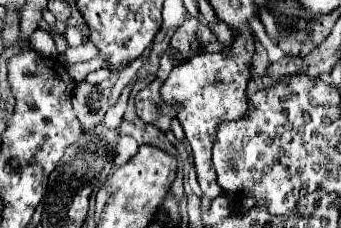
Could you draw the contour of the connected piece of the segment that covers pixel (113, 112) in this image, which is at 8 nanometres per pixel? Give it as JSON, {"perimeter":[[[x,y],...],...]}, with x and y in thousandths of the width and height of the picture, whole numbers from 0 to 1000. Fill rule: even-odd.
{"perimeter":[[[381,368],[358,395],[346,447],[334,465],[317,474],[311,509],[305,509],[305,544],[317,544],[317,561],[346,561],[352,535],[358,535],[358,500],[370,491],[370,439],[375,439],[375,412],[381,412]]]}

